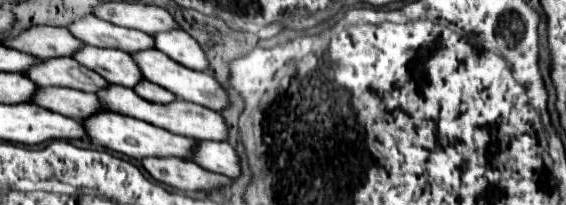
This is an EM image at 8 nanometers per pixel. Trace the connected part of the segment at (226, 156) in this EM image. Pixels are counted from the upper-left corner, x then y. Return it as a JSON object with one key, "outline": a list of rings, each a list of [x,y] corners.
{"outline":[[[198,142],[190,160],[210,172],[224,174],[232,180],[240,176],[240,156],[228,142]]]}

